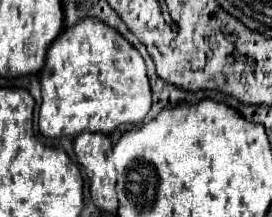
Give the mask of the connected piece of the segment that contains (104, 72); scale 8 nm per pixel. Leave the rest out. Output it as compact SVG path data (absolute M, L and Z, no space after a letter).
M89 19L79 21L71 29L65 29L47 49L45 67L39 73L41 79L41 111L39 111L39 131L45 137L75 137L83 131L111 133L123 123L141 123L151 109L151 85L147 81L147 69L143 57L135 47L129 45L119 31L103 25L101 21Z

